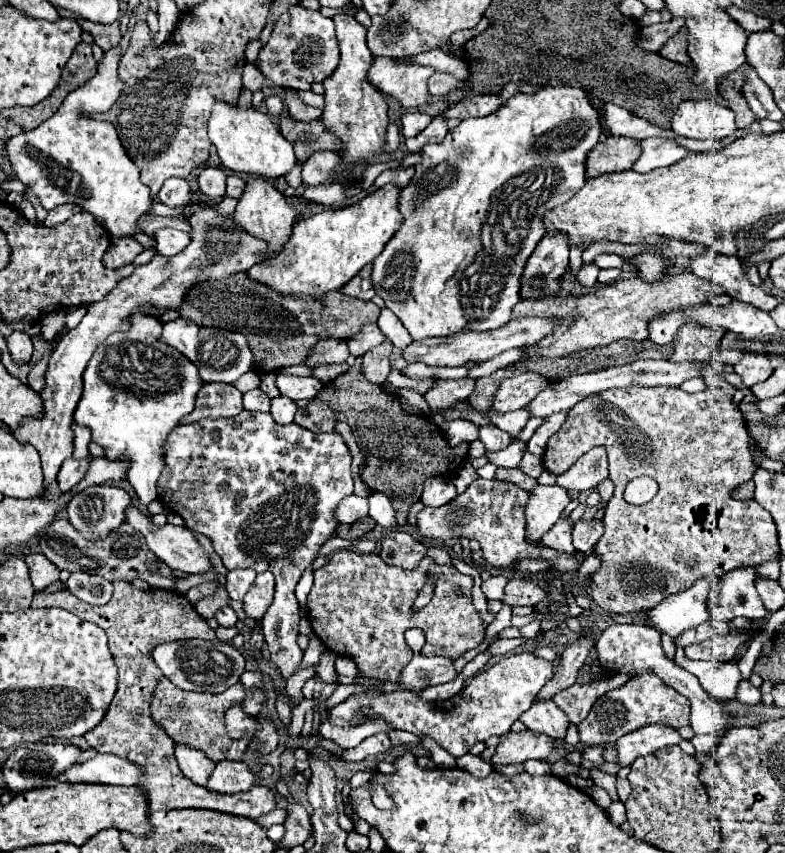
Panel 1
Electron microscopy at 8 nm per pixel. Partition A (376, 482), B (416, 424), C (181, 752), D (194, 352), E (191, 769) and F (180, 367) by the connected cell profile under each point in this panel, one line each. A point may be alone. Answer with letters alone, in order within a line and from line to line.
A B
C E
D
F

